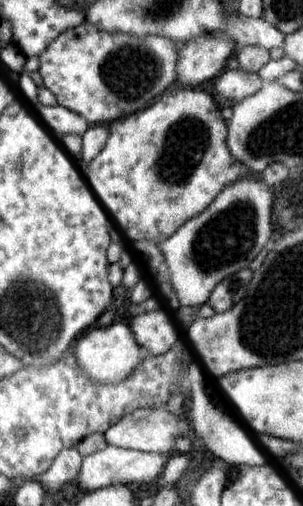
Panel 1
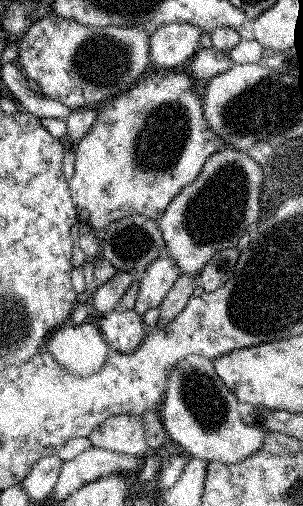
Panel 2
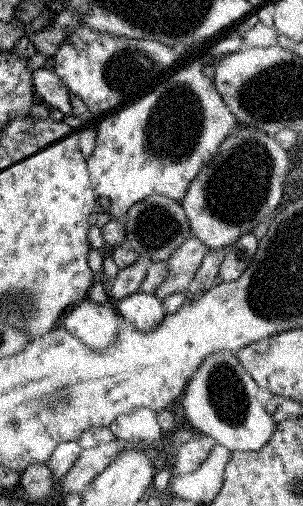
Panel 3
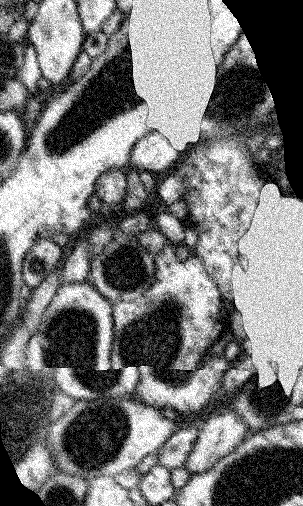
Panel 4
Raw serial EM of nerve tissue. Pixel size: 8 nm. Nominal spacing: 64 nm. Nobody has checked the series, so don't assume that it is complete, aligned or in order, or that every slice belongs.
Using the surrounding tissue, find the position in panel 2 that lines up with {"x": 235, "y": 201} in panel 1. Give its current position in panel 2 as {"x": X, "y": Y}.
{"x": 219, "y": 180}

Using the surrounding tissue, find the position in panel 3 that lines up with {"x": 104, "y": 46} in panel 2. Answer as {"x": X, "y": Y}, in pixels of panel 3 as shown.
{"x": 141, "y": 56}

